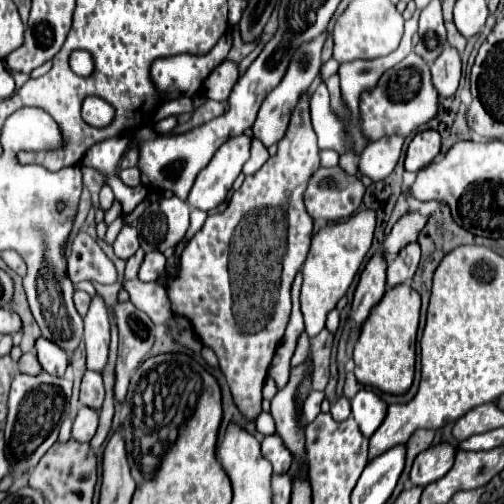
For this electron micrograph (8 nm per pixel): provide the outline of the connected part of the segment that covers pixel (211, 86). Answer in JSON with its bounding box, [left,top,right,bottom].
[203,60,237,100]

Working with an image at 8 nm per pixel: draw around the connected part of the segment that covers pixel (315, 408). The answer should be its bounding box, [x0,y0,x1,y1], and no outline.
[305,390,325,422]

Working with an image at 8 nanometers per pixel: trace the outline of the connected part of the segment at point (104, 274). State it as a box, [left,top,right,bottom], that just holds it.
[67,230,117,284]

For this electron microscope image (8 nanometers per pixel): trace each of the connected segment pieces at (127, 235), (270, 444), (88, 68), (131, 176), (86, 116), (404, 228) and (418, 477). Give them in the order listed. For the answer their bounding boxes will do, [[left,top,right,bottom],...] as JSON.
[[113,226,139,260],[261,434,293,474],[69,50,93,76],[119,168,141,186],[81,96,115,128],[383,210,427,256],[411,444,455,486]]

